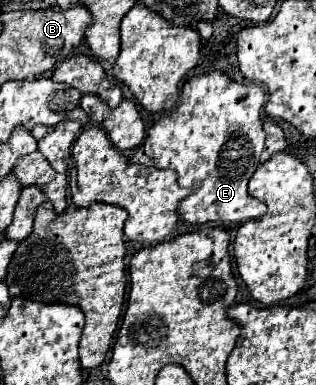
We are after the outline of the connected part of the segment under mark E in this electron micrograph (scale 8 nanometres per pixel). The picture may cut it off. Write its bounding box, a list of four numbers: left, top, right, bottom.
[129,73,267,223]

